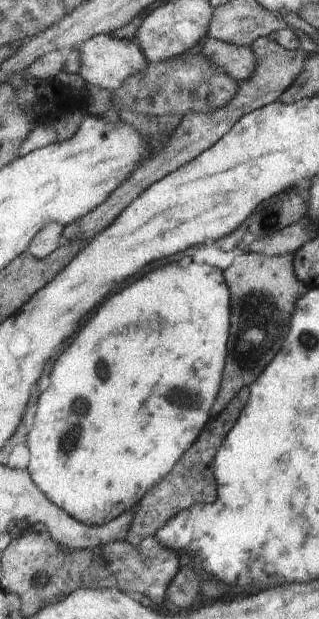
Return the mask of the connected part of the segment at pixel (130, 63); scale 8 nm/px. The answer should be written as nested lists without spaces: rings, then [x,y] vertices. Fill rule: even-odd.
[[[108,34],[96,35],[92,39],[87,39],[78,47],[78,53],[80,53],[79,74],[82,79],[90,83],[92,88],[108,89],[110,92],[118,91],[134,73],[144,71],[149,64],[137,42]]]

